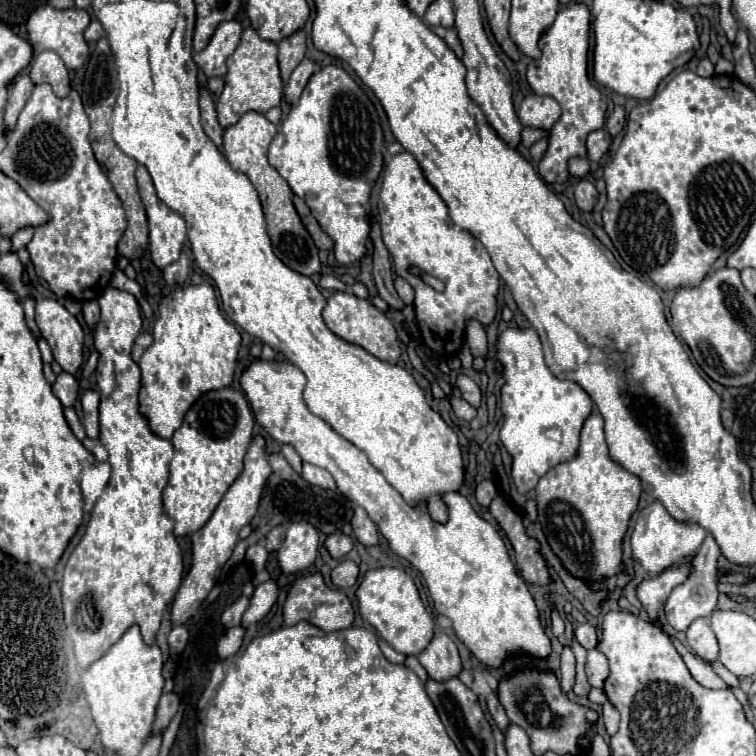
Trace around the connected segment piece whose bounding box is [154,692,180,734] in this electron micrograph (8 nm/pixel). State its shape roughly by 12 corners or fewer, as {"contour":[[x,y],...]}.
{"contour":[[176,692],[160,698],[154,734],[170,724],[180,704]]}

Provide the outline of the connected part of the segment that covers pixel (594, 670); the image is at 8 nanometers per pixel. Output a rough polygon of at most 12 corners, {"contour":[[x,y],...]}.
{"contour":[[590,650],[586,676],[590,686],[602,688],[610,670],[606,656]]}

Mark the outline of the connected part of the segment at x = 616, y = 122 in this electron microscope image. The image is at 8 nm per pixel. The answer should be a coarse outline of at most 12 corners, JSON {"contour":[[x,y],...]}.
{"contour":[[614,106],[606,120],[606,130],[618,136],[626,124],[626,110]]}

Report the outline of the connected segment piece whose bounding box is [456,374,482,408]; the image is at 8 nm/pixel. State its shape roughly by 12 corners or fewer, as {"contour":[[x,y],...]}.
{"contour":[[458,376],[464,400],[474,408],[482,404],[482,392],[472,378]]}

